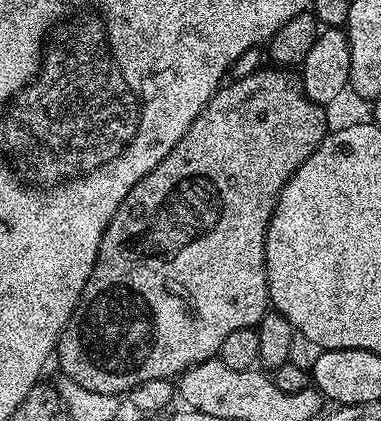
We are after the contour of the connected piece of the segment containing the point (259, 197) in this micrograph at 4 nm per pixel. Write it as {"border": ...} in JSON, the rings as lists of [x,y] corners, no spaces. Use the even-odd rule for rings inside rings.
{"border":[[[271,69],[275,71],[255,71],[252,75],[243,75],[240,79],[235,79],[231,84],[220,86],[214,97],[205,105],[205,109],[201,109],[201,113],[193,121],[193,125],[189,125],[189,129],[181,137],[181,141],[177,141],[177,145],[173,145],[173,149],[169,149],[169,153],[159,164],[154,167],[145,177],[141,177],[141,181],[137,181],[137,185],[133,185],[133,189],[128,193],[121,202],[117,213],[113,213],[113,217],[109,221],[109,225],[105,229],[105,233],[99,242],[99,252],[97,253],[97,261],[93,265],[93,273],[89,273],[89,281],[85,281],[85,289],[81,293],[81,297],[77,301],[77,305],[73,309],[73,313],[69,317],[69,321],[65,325],[65,329],[59,335],[59,346],[57,348],[57,360],[59,359],[59,371],[68,375],[73,381],[77,381],[77,385],[81,385],[81,389],[93,389],[93,393],[109,393],[116,397],[123,397],[137,388],[143,382],[153,381],[154,378],[171,379],[178,377],[183,372],[195,367],[199,363],[204,363],[206,359],[214,359],[218,356],[221,344],[224,343],[225,337],[229,337],[229,333],[233,333],[237,329],[257,328],[263,318],[266,317],[269,310],[269,300],[267,297],[267,262],[265,261],[265,241],[267,240],[267,226],[271,220],[271,214],[275,212],[275,203],[279,200],[281,189],[293,177],[293,173],[303,164],[303,162],[311,156],[321,145],[321,141],[327,138],[329,134],[329,126],[327,127],[327,115],[320,104],[313,102],[303,91],[303,85],[298,74],[292,73],[287,69]]]}

